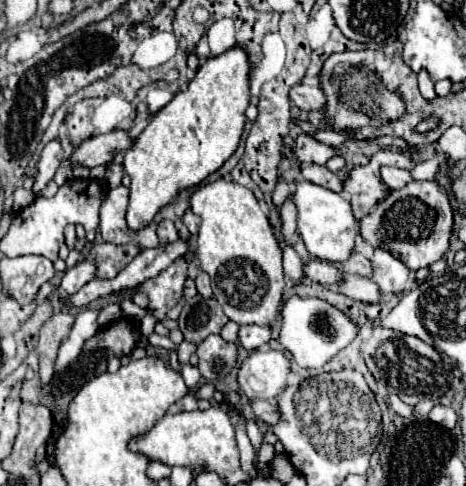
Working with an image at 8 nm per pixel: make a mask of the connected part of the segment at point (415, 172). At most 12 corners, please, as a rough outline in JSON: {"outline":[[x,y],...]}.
{"outline":[[439,153],[417,163],[410,171],[414,180],[434,180],[438,167],[446,160]]}

